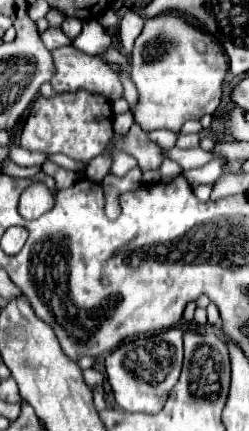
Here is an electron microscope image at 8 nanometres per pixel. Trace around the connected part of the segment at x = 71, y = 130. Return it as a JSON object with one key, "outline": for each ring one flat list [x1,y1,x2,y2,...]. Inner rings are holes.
{"outline":[[78,90,78,94,54,94,50,98,38,96,24,124,20,146,30,152,46,152,46,154,60,152,74,160,90,162,94,156,102,154,104,146,110,142,114,134,110,110,112,106,110,102,106,102,106,98,90,94,88,90]]}

